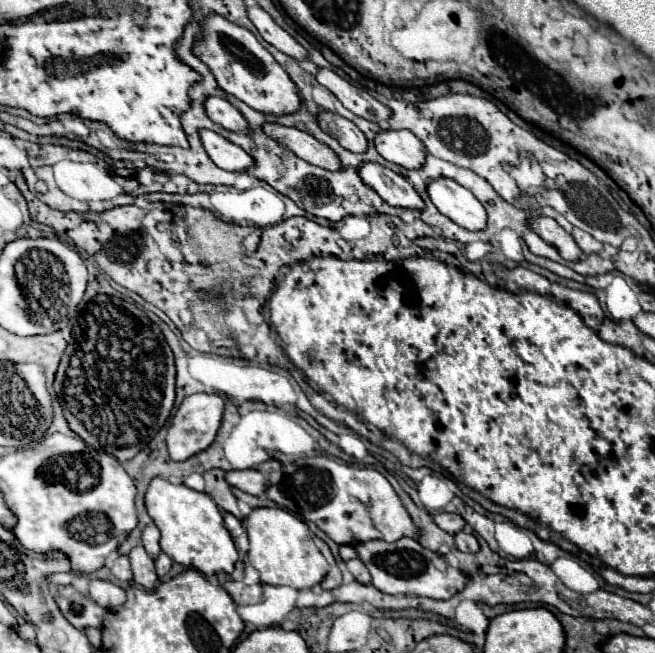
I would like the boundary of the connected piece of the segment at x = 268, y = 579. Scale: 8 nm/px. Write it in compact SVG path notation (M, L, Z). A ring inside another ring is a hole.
M259 507L243 521L249 535L249 561L261 573L261 581L267 585L289 585L295 589L313 587L327 575L327 561L313 543L313 535L307 523L281 507Z

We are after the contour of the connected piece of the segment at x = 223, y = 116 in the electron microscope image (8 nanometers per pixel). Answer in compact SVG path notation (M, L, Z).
M209 97L207 103L205 103L205 111L207 111L209 119L213 119L219 125L223 125L225 129L251 135L251 127L247 123L247 119L243 119L243 113L235 105L231 105L227 99Z

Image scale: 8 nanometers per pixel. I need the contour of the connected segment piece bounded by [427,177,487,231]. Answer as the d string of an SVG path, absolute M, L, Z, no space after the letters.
M443 177L431 181L427 191L437 209L457 225L469 231L481 231L483 227L487 227L485 207L479 203L479 199L475 199L475 195L471 195L471 191L461 187L457 181Z

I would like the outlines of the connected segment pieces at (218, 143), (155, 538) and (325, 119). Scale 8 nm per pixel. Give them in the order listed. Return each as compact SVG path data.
M203 129L201 131L201 141L205 145L207 155L221 169L227 169L227 171L247 171L255 163L255 159L251 159L251 155L247 155L239 145L227 141L223 135L219 135L215 131Z
M149 525L149 527L145 527L145 531L143 531L143 547L147 549L147 553L153 557L153 559L157 559L157 555L161 553L161 547L159 547L159 537L161 537L161 533L159 533L159 529L155 527L155 525Z
M323 111L319 115L319 123L321 123L323 131L333 135L351 153L365 153L367 151L367 147L369 147L367 137L349 119L345 119L341 115L335 115L335 113L329 113L329 111Z

